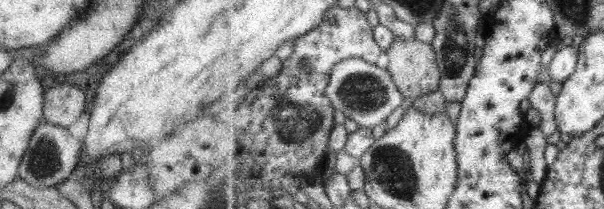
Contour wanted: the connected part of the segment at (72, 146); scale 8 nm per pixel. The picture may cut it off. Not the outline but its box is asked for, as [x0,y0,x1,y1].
[17,120,81,188]

